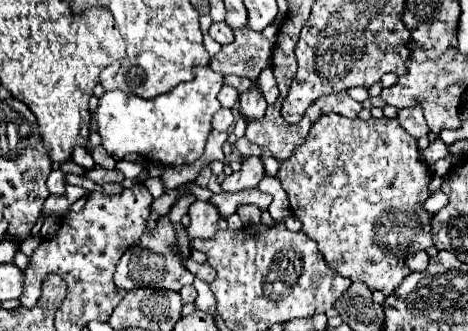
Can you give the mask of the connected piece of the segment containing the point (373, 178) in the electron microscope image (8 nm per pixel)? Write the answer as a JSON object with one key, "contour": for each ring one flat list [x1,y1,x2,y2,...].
{"contour":[[336,113,322,115,304,145,296,147,290,159,280,163,276,175,288,195,290,209,302,221,302,231,318,243,326,263,350,281,362,281,370,291,378,289,386,297,402,283,410,269,406,257,432,247,430,219,432,215,422,203,432,195,428,185,430,171,422,171,422,159,416,139,408,135,398,119,346,119]]}

